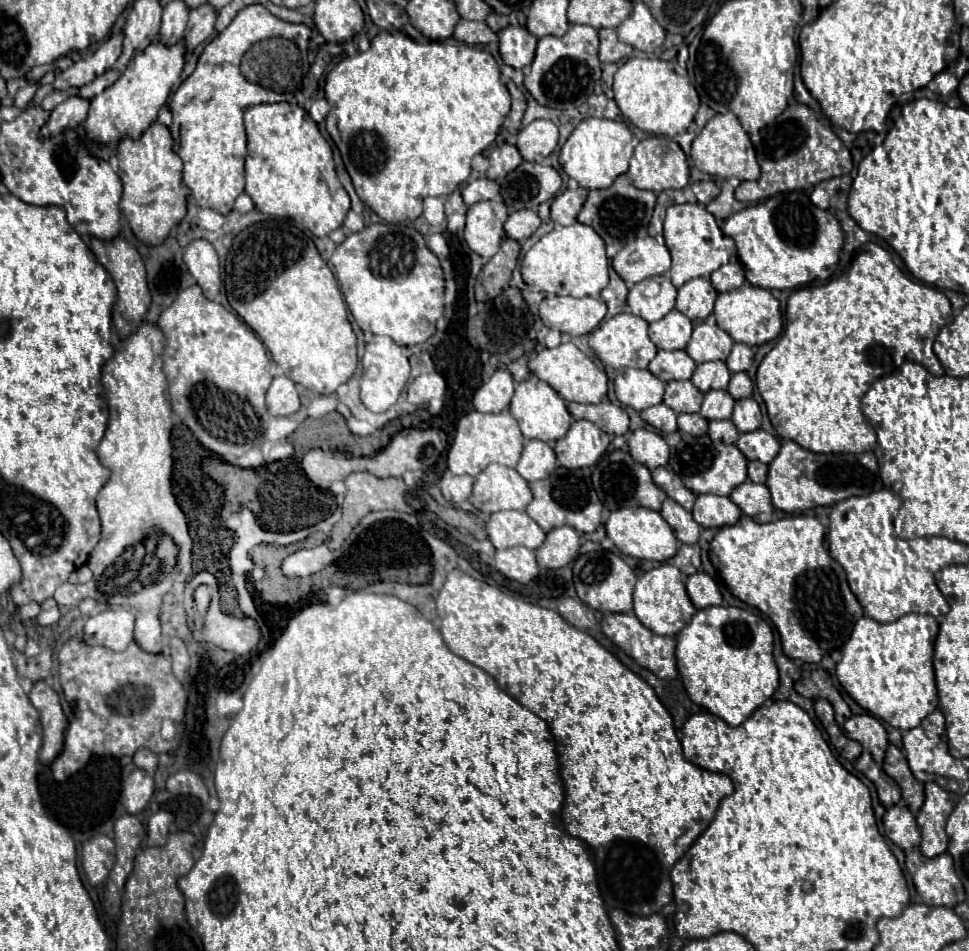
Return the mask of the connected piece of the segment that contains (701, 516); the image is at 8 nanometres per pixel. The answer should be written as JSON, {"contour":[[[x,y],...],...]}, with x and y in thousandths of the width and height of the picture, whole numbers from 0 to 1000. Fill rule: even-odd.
{"contour":[[[719,521],[715,533],[715,546],[723,554],[759,552],[765,544],[765,535],[752,525],[742,521]]]}

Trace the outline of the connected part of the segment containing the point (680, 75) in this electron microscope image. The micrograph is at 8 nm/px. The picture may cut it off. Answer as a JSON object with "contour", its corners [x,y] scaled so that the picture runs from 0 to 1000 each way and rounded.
{"contour":[[[647,62],[635,77],[633,98],[648,130],[688,144],[707,140],[722,111],[721,100],[713,89],[709,73],[699,65],[682,62]]]}

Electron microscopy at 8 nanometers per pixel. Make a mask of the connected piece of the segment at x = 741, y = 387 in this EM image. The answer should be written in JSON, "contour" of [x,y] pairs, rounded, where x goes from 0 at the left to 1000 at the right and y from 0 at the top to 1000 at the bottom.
{"contour":[[[756,392],[750,411],[759,417],[759,420],[769,420],[777,413],[777,403],[771,396],[771,392]]]}

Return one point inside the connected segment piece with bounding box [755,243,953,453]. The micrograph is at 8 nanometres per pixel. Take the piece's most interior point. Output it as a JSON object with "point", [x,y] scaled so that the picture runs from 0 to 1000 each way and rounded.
{"point":[868,353]}

